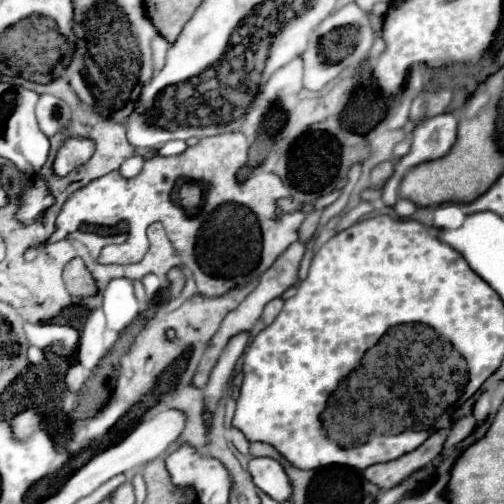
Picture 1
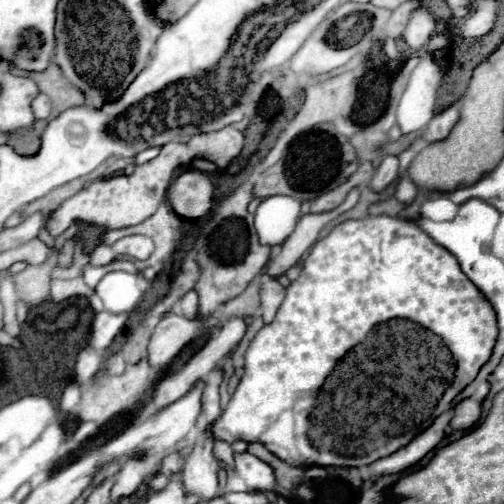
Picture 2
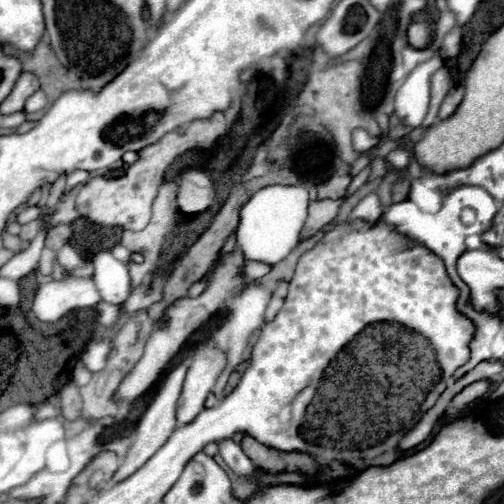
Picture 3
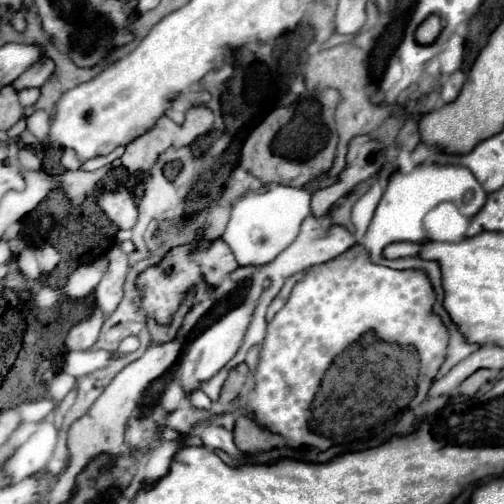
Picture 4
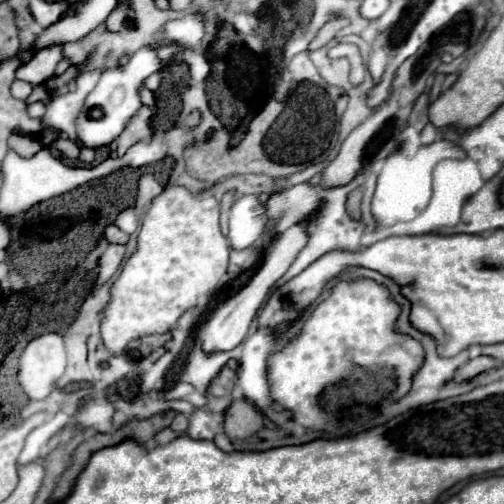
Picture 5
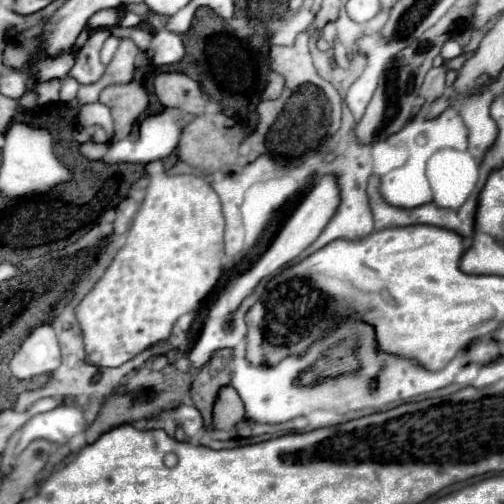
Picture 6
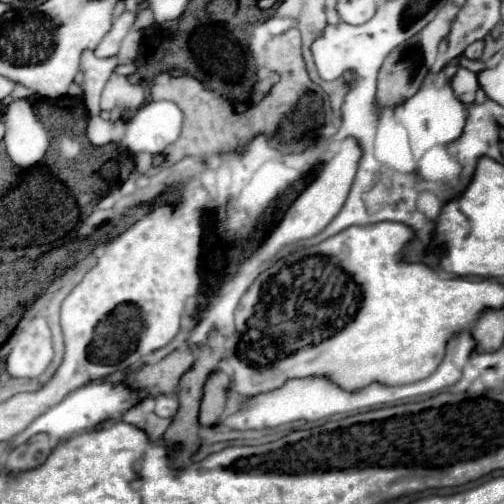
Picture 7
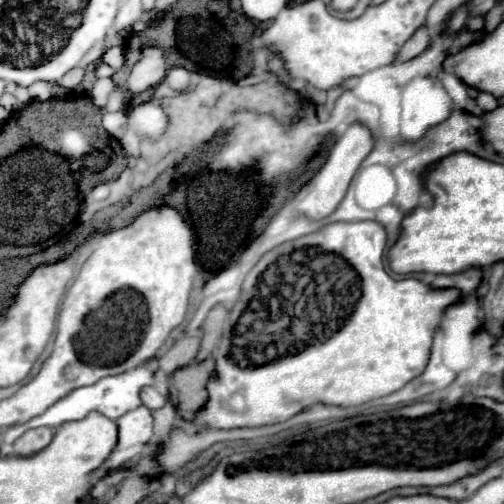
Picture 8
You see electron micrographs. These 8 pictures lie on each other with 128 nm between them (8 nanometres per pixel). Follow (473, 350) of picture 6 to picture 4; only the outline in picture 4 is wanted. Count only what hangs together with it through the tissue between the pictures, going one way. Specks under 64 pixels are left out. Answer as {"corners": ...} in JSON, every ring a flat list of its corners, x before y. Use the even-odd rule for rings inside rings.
{"corners":[[480,368,480,372,474,372,472,376,468,376,460,386,458,386,458,394,464,394,464,396,472,396,478,392,478,388,488,382,488,380,494,380,500,372,492,372,488,368]]}

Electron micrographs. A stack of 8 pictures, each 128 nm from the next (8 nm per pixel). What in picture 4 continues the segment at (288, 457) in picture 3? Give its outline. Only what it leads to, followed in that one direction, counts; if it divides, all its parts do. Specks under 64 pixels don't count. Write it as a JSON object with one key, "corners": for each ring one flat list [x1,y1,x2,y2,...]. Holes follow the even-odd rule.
{"corners":[[240,414,234,424,234,444,238,446,240,452,262,452,262,450,272,450,272,448,282,448,286,446,284,438,280,434,270,432,268,428,260,426,252,414]]}

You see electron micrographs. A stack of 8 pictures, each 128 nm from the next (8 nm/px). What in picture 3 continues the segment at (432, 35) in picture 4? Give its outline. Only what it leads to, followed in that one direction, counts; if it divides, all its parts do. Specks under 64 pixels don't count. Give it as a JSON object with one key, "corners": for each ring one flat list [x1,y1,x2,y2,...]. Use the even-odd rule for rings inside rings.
{"corners":[[414,22,408,28,408,42,414,48,428,48,432,42,432,30,426,22]]}

